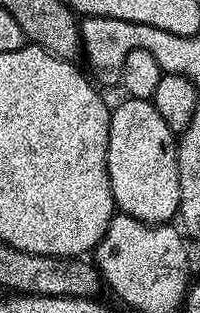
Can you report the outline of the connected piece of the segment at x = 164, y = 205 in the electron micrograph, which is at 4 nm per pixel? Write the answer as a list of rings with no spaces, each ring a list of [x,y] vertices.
[[[124,97],[122,101],[119,107],[111,110],[107,149],[107,171],[115,205],[122,213],[142,222],[167,224],[179,212],[179,148],[176,131],[171,130],[165,120],[161,120],[161,112],[157,112],[154,101],[129,97]]]

